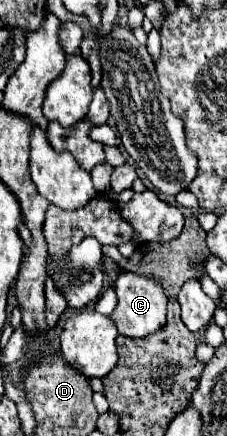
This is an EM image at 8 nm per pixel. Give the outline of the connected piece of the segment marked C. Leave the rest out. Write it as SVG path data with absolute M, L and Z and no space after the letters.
M122 271L114 283L116 295L118 295L118 305L112 313L112 319L118 327L120 335L126 337L146 337L166 323L166 305L168 297L162 289L162 283L158 277L144 277L132 271Z

